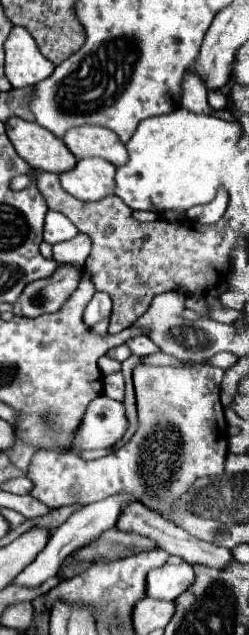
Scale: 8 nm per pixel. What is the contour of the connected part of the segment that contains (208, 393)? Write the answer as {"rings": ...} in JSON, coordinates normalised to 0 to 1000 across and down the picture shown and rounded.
{"rings":[[[847,572],[727,578],[550,575],[534,581],[534,609],[558,672],[526,694],[382,726],[333,726],[309,713],[157,710],[108,742],[133,757],[124,783],[189,798],[245,798],[285,792],[349,795],[438,780],[526,776],[590,802],[687,820],[695,792],[791,754],[904,745],[920,682],[880,628],[896,587],[888,578]]]}

